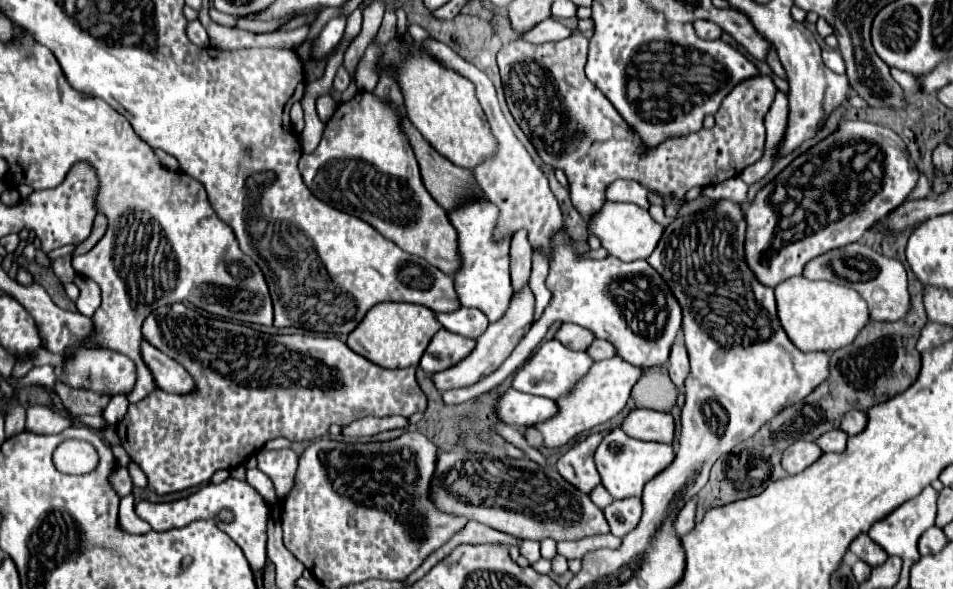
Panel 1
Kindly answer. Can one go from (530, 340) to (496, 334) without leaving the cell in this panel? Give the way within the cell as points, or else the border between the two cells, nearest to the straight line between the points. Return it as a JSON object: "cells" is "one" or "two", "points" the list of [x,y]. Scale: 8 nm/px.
{"cells":"two","points":[[474,384],[479,383],[480,380],[487,378],[492,372],[500,368],[510,357],[514,348],[522,341],[522,338],[530,331],[535,321]]}

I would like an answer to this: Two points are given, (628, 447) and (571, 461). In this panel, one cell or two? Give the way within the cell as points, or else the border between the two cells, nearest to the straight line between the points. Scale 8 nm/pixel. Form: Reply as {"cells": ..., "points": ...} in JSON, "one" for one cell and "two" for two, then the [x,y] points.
{"cells":"two","points":[[601,483],[595,463],[595,453],[602,440],[610,434],[611,430]]}

